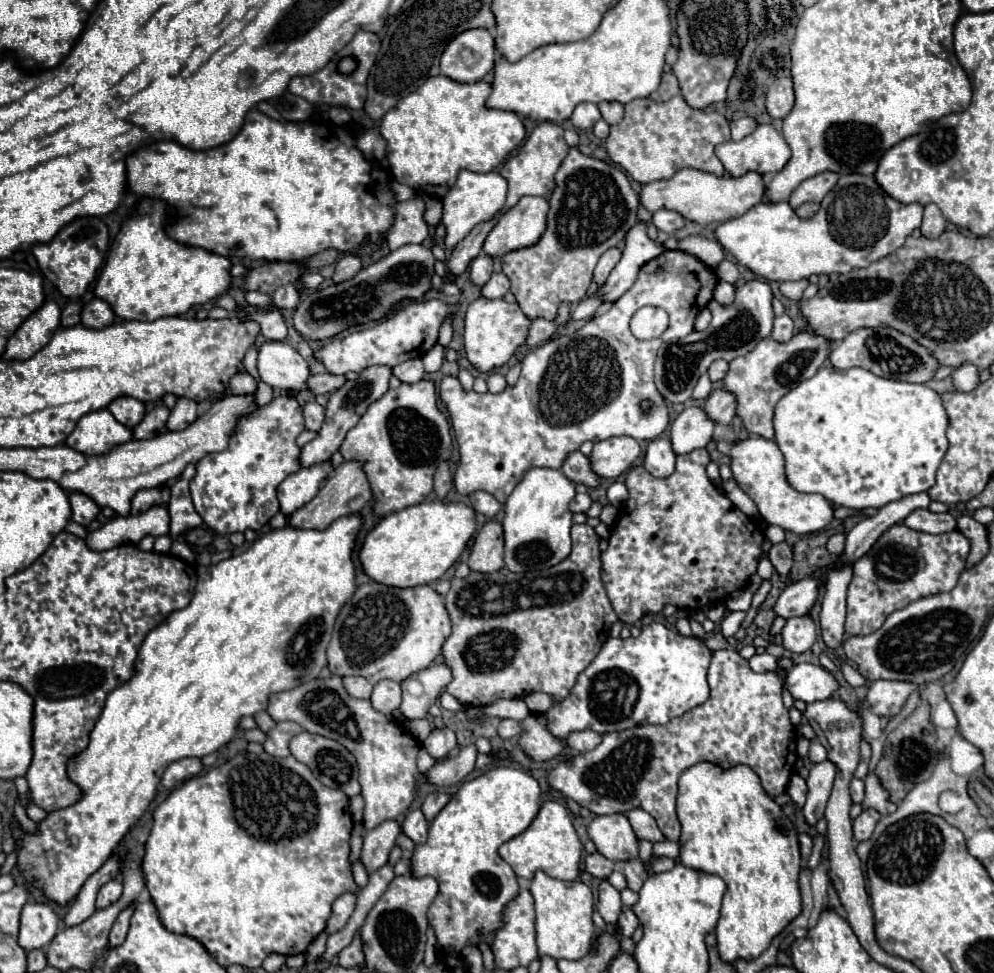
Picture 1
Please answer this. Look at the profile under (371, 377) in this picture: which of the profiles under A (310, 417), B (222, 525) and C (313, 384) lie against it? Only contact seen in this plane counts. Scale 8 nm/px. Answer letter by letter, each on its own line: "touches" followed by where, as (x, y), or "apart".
A: touches (323, 419)
B: touches (299, 457)
C: touches (337, 389)

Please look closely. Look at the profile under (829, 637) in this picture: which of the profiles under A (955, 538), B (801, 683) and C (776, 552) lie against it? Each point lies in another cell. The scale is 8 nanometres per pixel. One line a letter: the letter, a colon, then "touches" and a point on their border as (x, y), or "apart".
A: touches (846, 599)
B: apart
C: apart

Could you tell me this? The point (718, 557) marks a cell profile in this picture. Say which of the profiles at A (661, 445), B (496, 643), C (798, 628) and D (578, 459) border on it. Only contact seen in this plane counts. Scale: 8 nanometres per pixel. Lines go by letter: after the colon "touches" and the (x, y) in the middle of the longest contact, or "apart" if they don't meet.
A: touches (656, 476)
B: touches (605, 589)
C: apart
D: apart

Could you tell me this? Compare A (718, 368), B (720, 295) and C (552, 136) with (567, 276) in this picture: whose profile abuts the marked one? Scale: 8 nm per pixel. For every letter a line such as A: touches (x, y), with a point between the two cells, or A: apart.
A: apart
B: apart
C: touches (557, 171)

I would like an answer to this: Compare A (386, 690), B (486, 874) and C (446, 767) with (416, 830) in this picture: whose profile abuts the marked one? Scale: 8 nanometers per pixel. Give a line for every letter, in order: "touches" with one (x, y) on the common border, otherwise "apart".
A: apart
B: touches (426, 836)
C: apart

